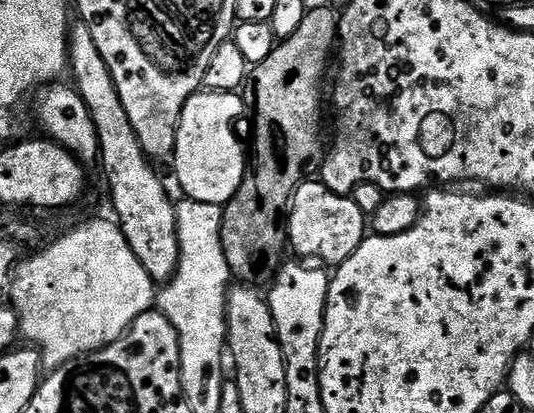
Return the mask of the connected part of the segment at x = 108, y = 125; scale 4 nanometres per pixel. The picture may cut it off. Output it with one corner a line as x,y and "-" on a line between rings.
80,20
70,27
68,70
71,75
74,73
78,81
78,94
92,116
92,124
96,124
100,163
110,181
110,202
118,213
116,221
132,252
136,252
136,260
144,264
144,272
148,272
155,283
165,284
178,271
180,260
180,240
174,211
176,202
170,199
161,176
154,171
155,163
144,152
136,136
136,128
132,128
132,120
128,120
128,112
124,112
114,77
108,64
104,64
104,56
100,56
100,48
96,48
96,40
92,40
92,32
88,32

